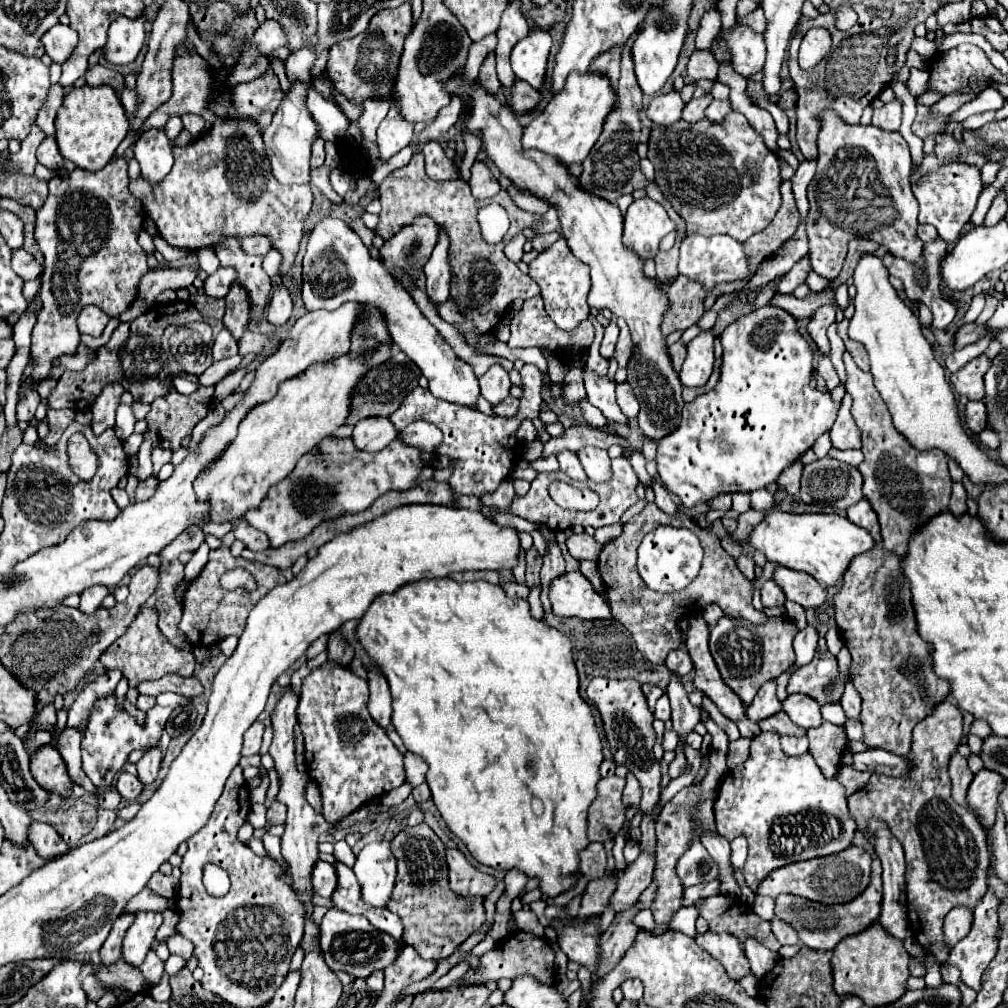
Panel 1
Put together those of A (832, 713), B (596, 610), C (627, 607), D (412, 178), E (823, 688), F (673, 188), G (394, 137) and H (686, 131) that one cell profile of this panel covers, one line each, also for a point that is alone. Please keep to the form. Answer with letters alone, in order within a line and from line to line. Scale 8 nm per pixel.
A
B
C
D
E
F H
G

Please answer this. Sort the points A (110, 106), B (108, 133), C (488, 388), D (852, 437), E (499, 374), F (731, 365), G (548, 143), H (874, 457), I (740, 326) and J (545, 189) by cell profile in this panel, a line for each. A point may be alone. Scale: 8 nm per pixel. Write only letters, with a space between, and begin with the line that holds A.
A B
C E
D
F I
G
H
J

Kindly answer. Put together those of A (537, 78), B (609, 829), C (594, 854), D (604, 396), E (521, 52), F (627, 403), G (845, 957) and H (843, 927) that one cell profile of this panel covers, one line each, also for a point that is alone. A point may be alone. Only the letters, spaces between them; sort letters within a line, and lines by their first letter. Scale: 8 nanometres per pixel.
A E
B
C
D
F
G
H

